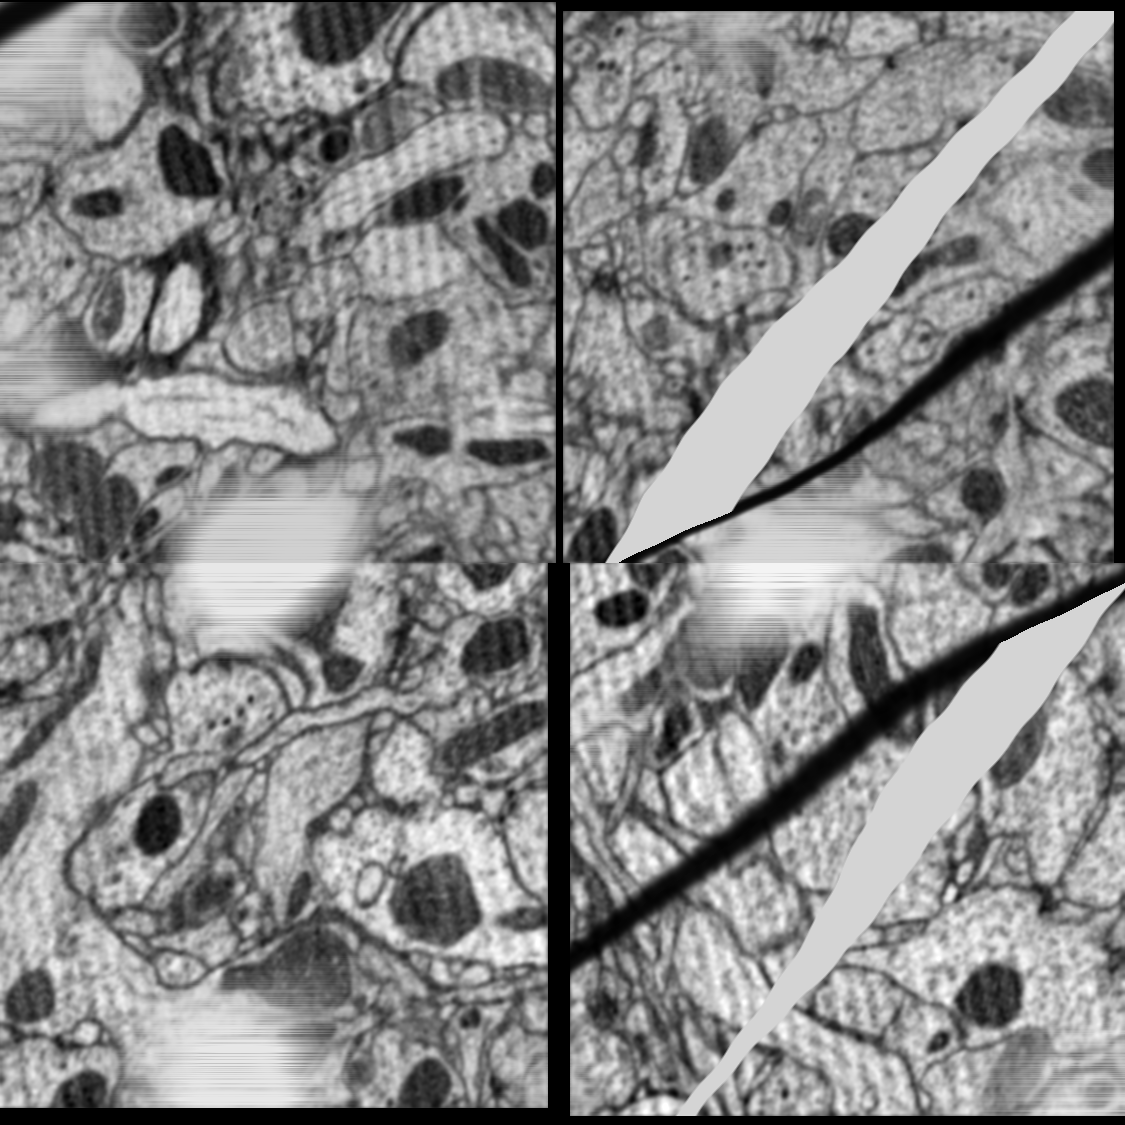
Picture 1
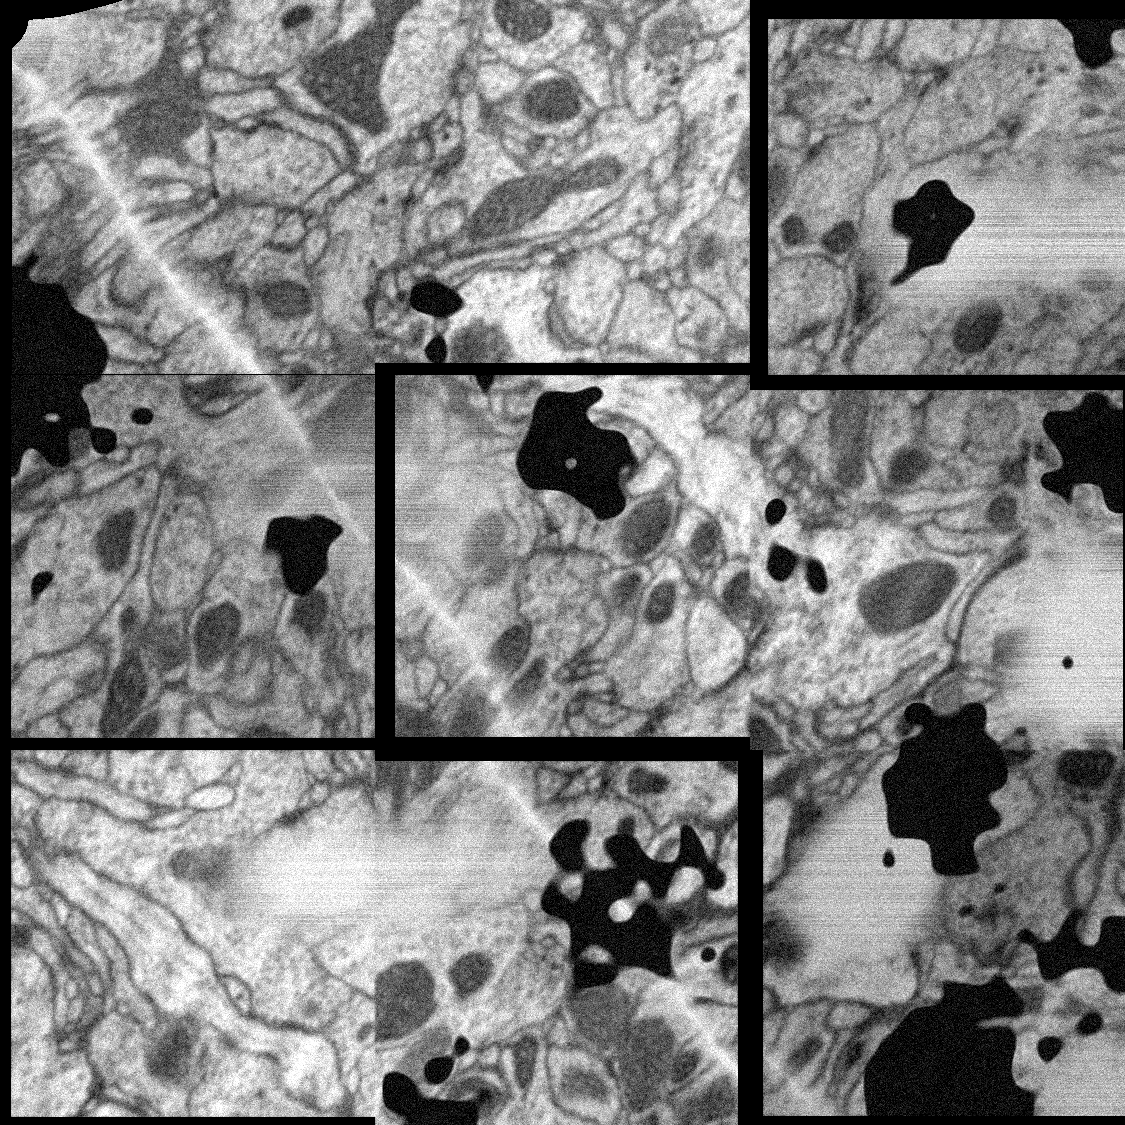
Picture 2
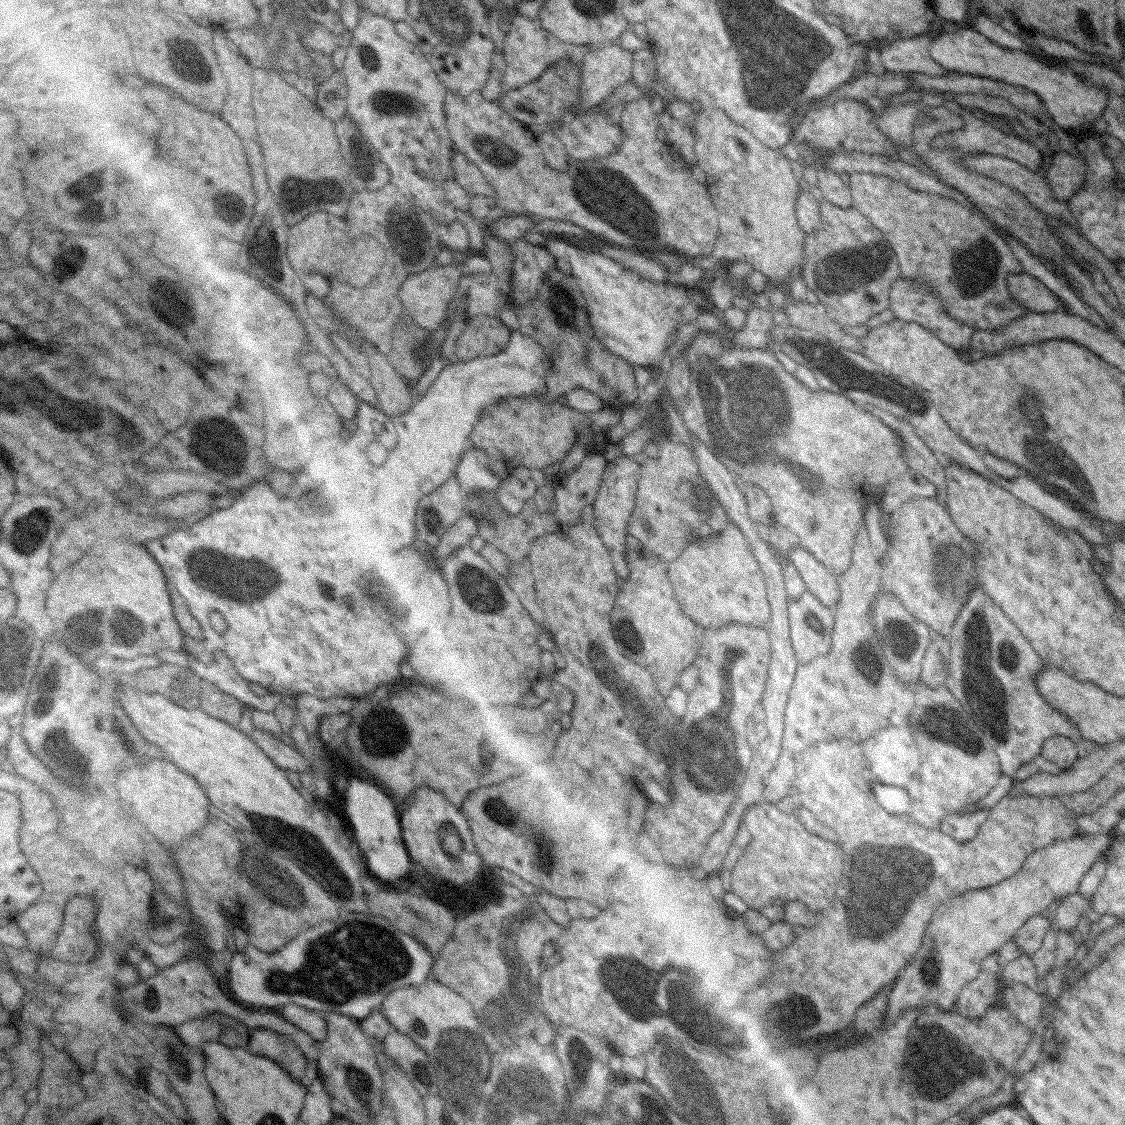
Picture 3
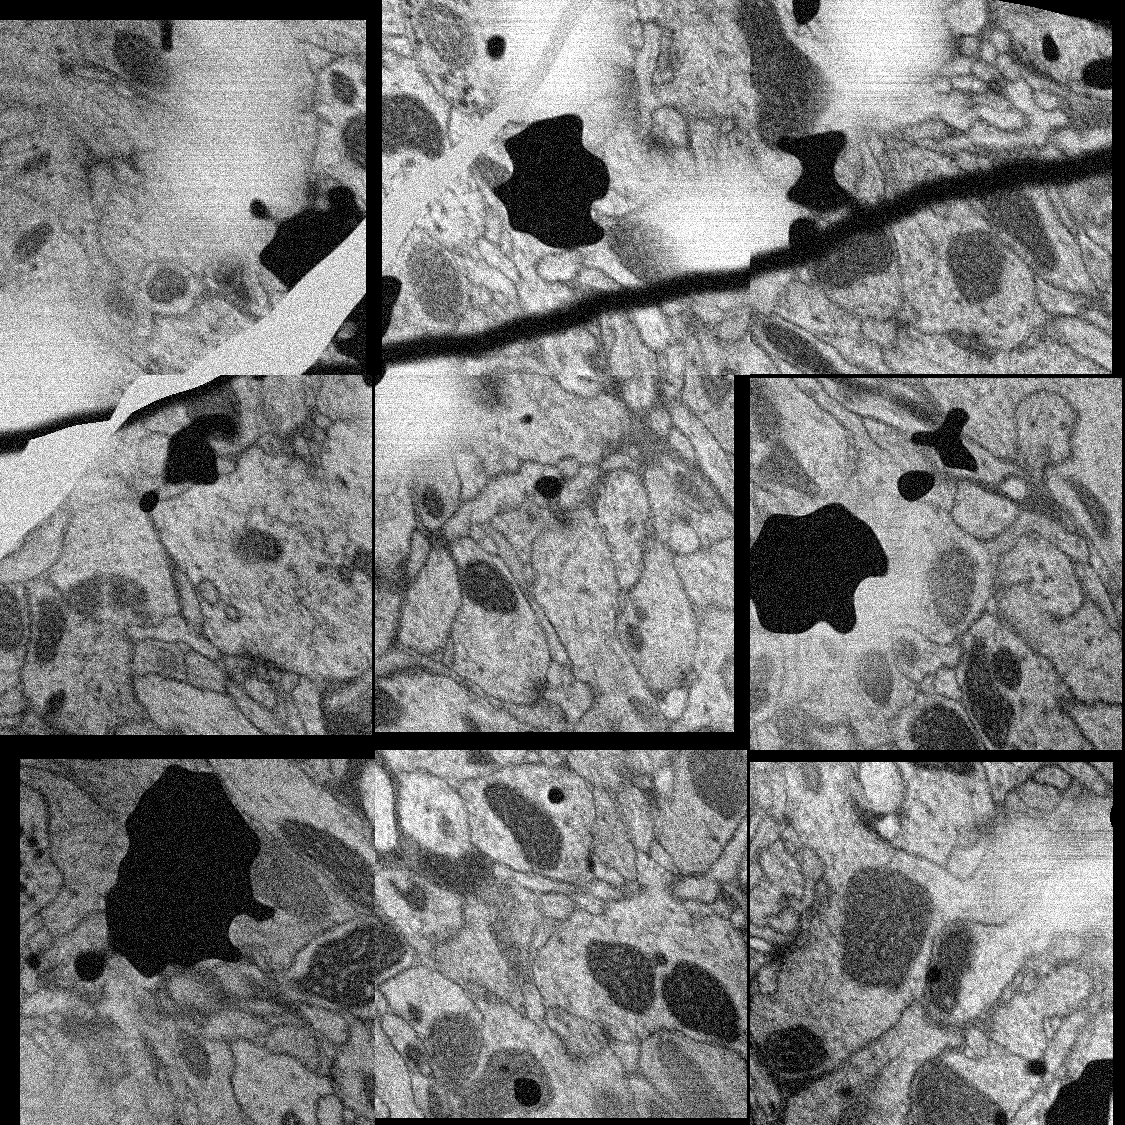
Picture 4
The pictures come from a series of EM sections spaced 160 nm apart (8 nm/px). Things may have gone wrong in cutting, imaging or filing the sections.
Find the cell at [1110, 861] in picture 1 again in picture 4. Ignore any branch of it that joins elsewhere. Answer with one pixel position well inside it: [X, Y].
[537, 818]

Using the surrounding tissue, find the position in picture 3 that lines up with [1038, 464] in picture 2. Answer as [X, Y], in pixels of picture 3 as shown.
[100, 451]

